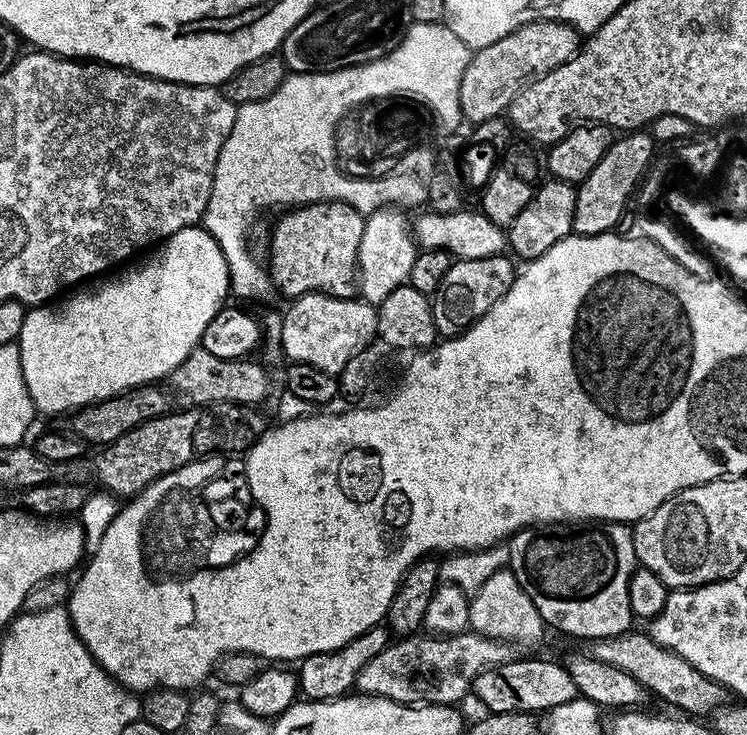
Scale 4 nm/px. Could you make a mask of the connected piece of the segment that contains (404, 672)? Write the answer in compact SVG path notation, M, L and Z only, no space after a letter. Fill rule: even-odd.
M471 630L457 636L417 634L405 636L389 643L382 654L370 658L358 674L355 691L366 696L390 698L399 704L459 705L459 700L471 693L474 678L486 669L514 659L514 648L501 640L479 636Z

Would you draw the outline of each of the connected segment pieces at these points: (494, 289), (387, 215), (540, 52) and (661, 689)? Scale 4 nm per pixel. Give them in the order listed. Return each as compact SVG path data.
M504 254L490 258L453 259L450 270L446 270L444 283L440 286L440 301L437 299L434 304L434 326L441 337L458 336L465 332L478 317L490 310L490 306L494 306L494 302L504 297L518 275L518 268L511 262Z
M383 207L364 221L356 267L358 292L366 304L379 306L387 296L394 294L394 290L408 283L410 266L414 266L418 245L413 229L410 227L410 220L400 212L403 211L395 207Z
M535 20L506 34L506 38L498 38L498 42L494 42L490 46L475 49L468 57L468 65L462 74L460 83L460 110L463 119L467 123L469 120L469 125L475 126L507 113L510 102L514 102L514 98L525 86L531 84L537 76L544 76L550 70L571 60L576 55L581 43L581 37L576 29L560 20Z
M629 630L621 636L591 641L592 659L618 666L618 670L626 670L626 674L630 674L630 678L637 680L649 693L654 692L660 699L681 708L684 711L681 713L692 718L704 718L704 715L707 717L729 703L730 693L724 685L706 678L706 674L702 674L702 670L694 670L694 666L690 666L686 658L654 642L654 638L647 631L636 631Z

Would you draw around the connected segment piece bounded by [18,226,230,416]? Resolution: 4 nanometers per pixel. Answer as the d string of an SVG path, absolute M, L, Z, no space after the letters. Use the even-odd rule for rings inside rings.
M203 226L178 230L178 234L168 237L151 255L152 254L153 256L150 257L145 264L140 264L137 268L132 268L129 272L122 273L121 276L109 275L107 278L104 278L109 278L109 280L101 279L99 282L96 282L101 282L101 284L93 283L91 286L84 286L76 290L81 290L81 292L73 291L71 293L73 296L70 297L69 300L61 299L59 302L49 302L39 306L32 306L25 311L24 321L22 322L22 334L18 341L18 347L20 349L24 385L30 394L30 398L34 402L37 413L44 415L45 412L48 416L56 416L59 412L71 414L78 408L85 408L87 404L93 404L99 400L117 396L126 390L136 388L139 384L151 384L153 382L163 381L163 376L164 379L171 377L172 371L197 348L202 334L206 330L206 326L210 326L210 318L214 318L214 314L218 314L220 309L225 307L227 300L224 299L229 299L230 296L226 258L222 254L218 242L214 242L214 238Z

